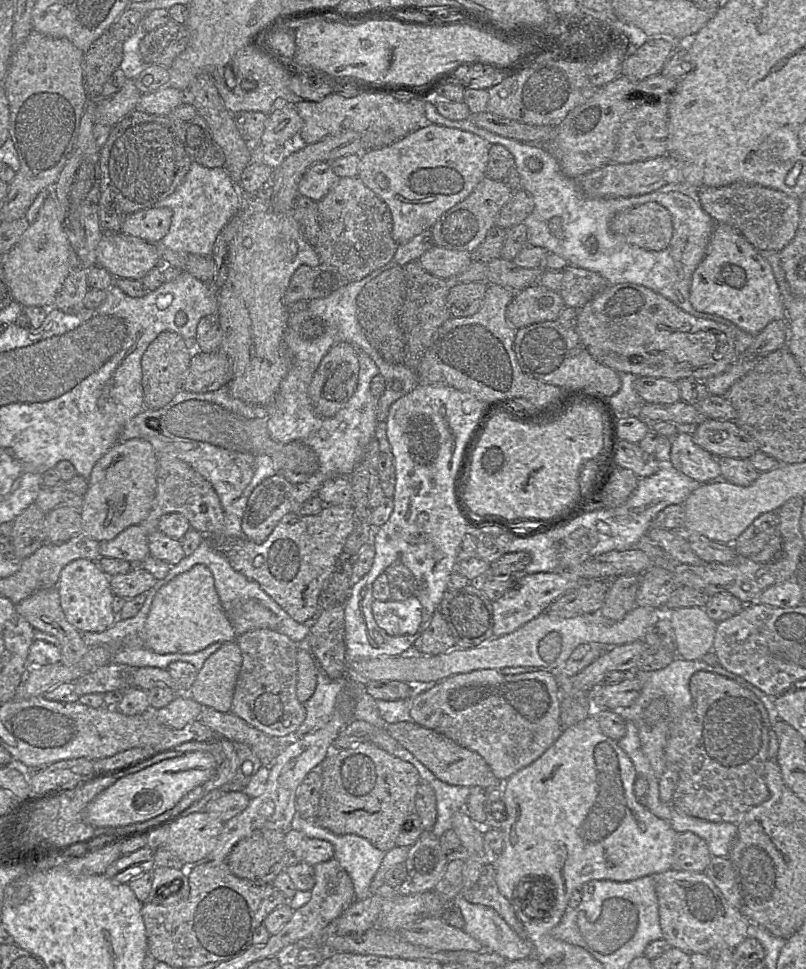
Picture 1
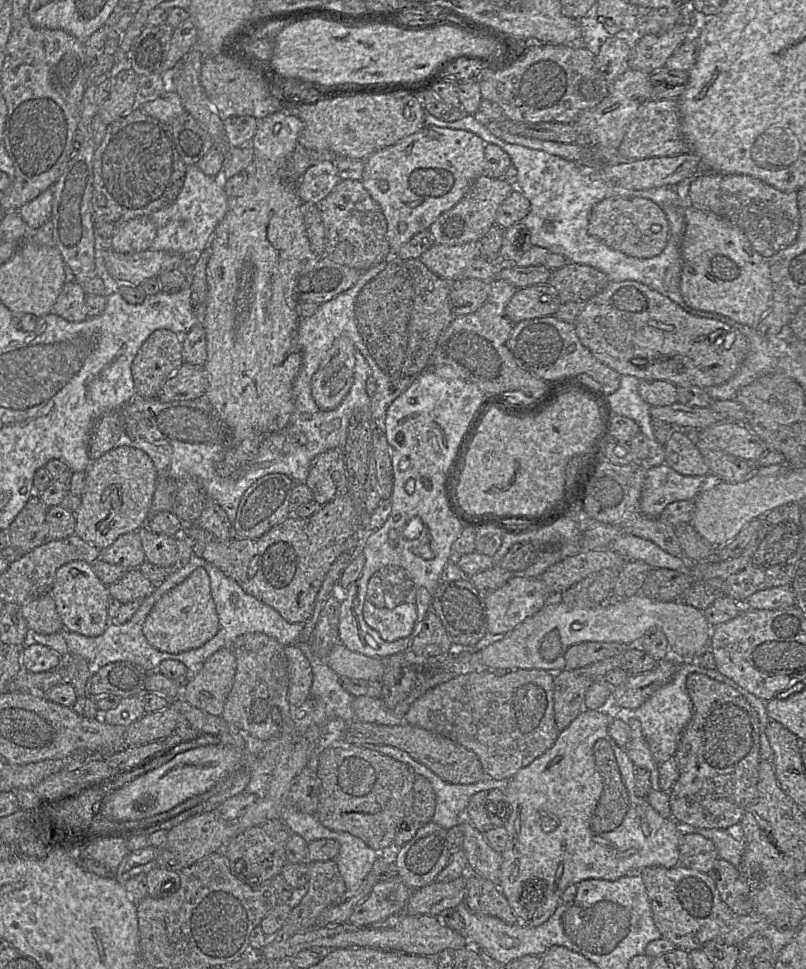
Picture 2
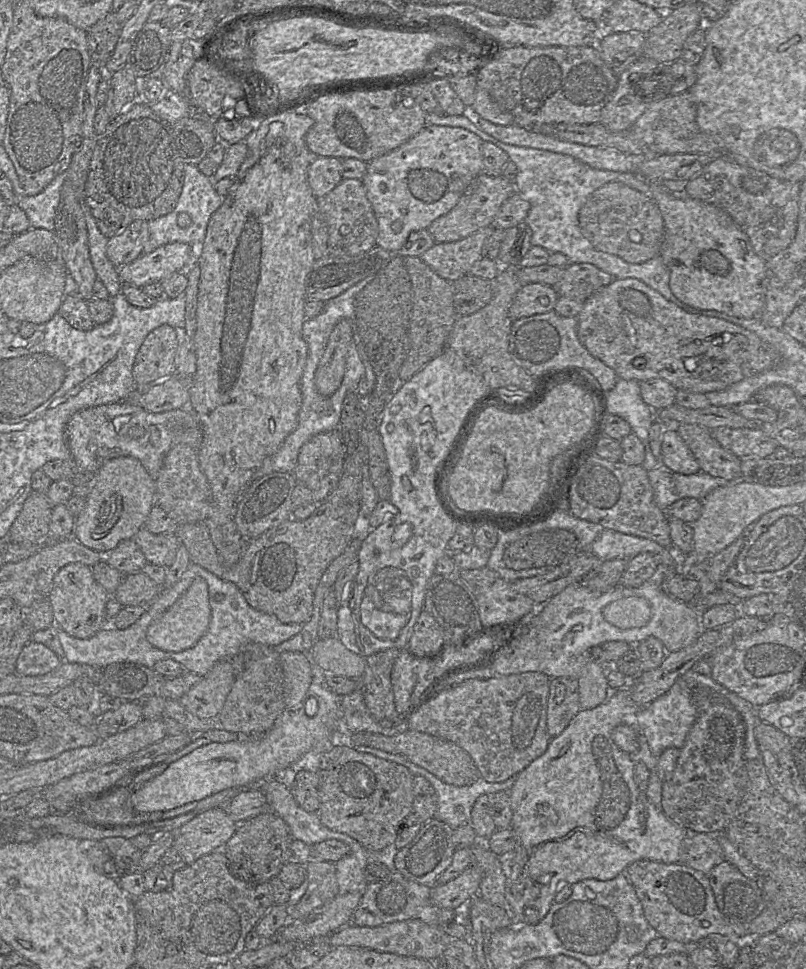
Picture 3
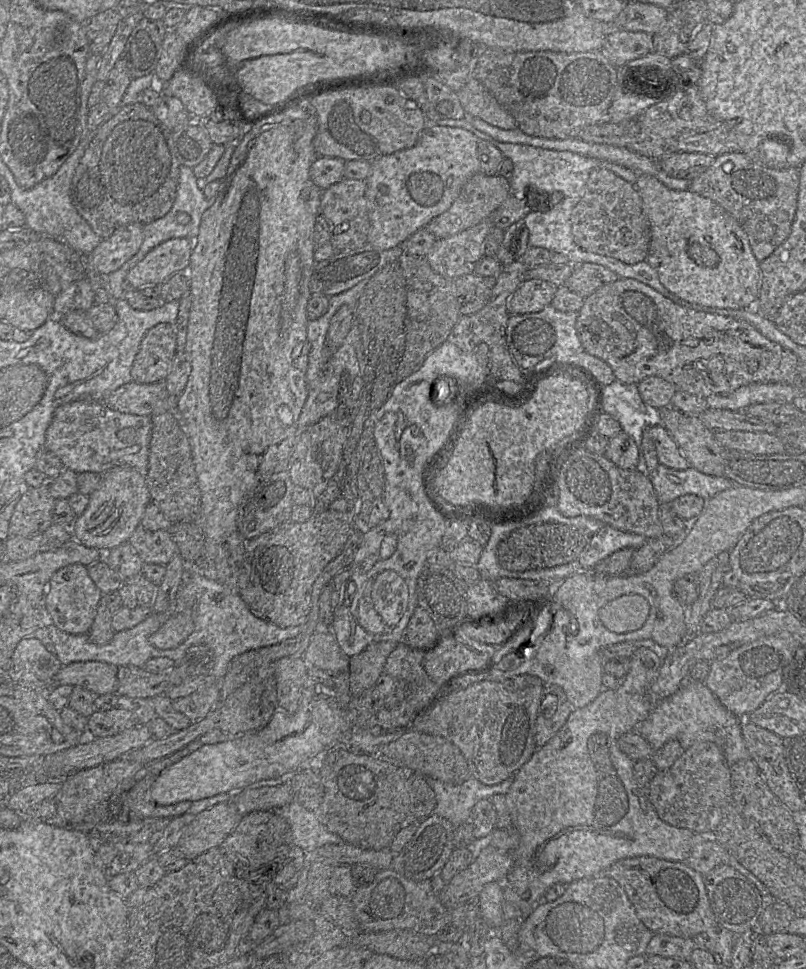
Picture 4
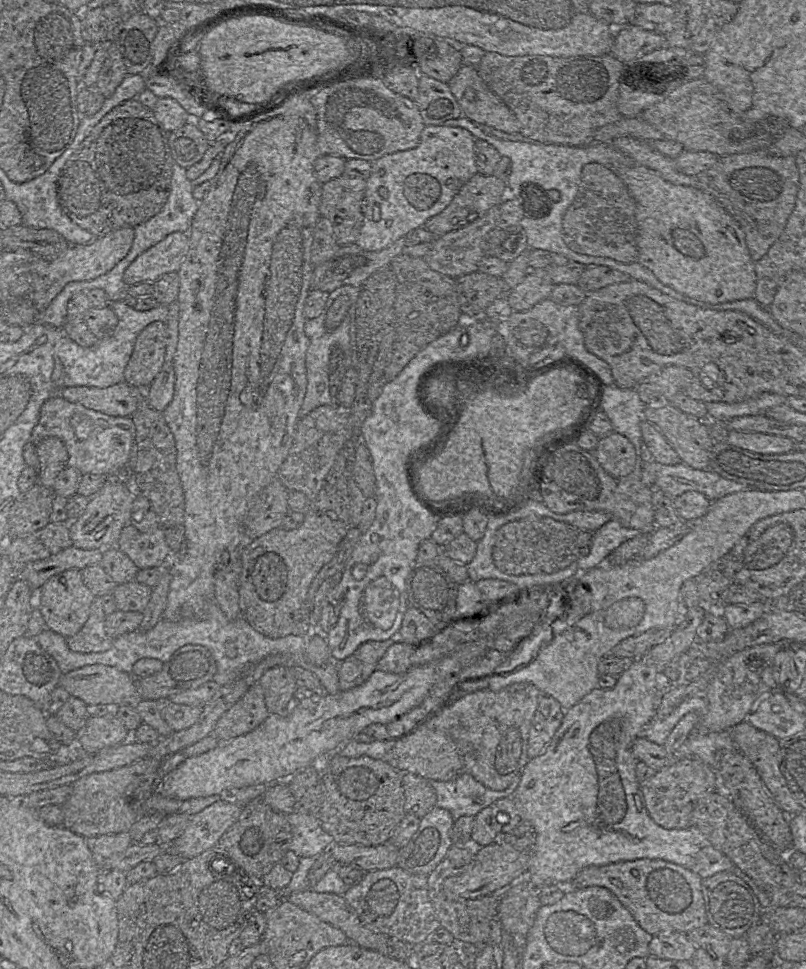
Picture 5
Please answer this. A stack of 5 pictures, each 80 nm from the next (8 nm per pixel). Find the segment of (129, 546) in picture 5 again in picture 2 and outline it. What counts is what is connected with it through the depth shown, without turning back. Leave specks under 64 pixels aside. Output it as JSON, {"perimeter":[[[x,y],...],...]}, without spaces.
{"perimeter":[[[146,526],[138,530],[146,561],[171,569],[178,551],[178,538],[165,534],[156,534]]]}

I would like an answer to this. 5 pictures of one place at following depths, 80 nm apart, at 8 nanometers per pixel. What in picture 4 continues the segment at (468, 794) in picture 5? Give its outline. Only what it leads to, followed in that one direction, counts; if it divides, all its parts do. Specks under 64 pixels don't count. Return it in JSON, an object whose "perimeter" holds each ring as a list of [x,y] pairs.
{"perimeter":[[[428,775],[422,776],[436,795],[434,813],[456,827],[471,820],[472,809],[480,800],[508,793],[516,775],[496,785],[485,785],[473,776],[459,785],[448,784]]]}

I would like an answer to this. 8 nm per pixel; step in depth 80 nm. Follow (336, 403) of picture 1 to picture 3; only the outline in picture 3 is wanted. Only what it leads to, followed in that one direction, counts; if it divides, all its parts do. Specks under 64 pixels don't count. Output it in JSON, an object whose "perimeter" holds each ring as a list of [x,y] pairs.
{"perimeter":[[[342,319],[330,334],[315,373],[316,388],[323,396],[334,394],[343,381],[347,354],[353,341],[353,326],[350,321]]]}

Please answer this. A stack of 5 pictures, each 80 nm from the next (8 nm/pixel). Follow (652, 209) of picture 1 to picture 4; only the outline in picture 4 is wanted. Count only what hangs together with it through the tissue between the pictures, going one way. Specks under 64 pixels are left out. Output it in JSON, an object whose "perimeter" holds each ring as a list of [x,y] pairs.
{"perimeter":[[[605,168],[591,171],[584,193],[572,210],[571,230],[575,243],[587,252],[615,258],[625,264],[636,264],[647,257],[651,232],[649,221],[643,212],[640,194],[633,184]]]}

